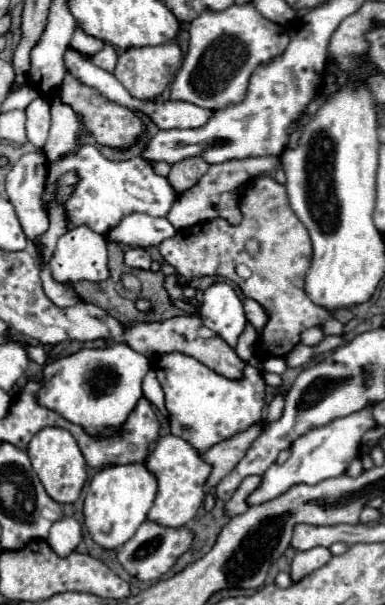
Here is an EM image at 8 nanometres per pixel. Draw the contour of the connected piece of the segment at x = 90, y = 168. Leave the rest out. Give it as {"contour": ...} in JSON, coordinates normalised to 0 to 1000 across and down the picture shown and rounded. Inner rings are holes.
{"contour":[[[210,240],[200,253],[127,269],[122,312],[112,316],[112,339],[122,345],[143,332],[148,299],[174,283],[195,283],[205,293],[190,319],[164,336],[169,359],[174,359],[174,379],[226,372],[247,385],[273,388],[335,349],[371,349],[392,359],[429,359],[439,352],[449,332],[460,329],[460,319],[449,316],[439,299],[429,293],[413,293],[371,260],[345,260],[335,266],[283,266],[242,240]]]}

